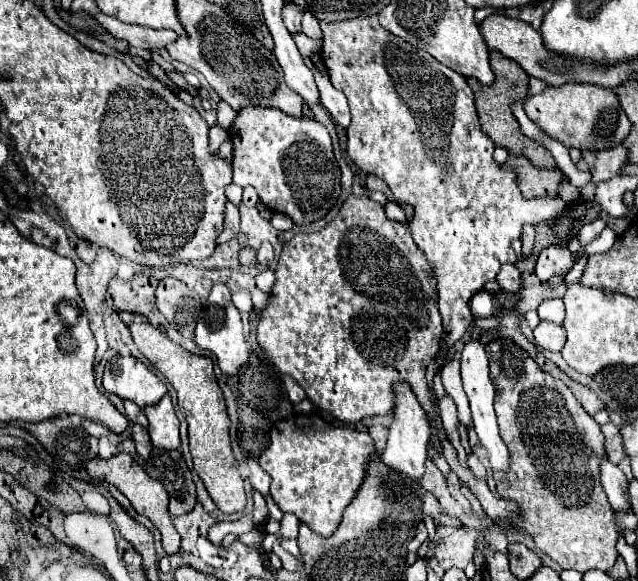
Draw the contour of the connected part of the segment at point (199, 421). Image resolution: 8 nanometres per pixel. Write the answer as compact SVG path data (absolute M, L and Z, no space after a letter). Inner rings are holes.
M140 314L132 316L128 330L138 350L148 358L148 362L154 368L158 368L166 376L166 380L174 386L178 394L178 406L182 406L188 422L188 440L190 440L194 470L204 482L210 498L224 514L242 512L246 506L244 482L238 474L236 460L230 448L230 436L228 436L230 418L226 414L224 396L214 375L213 361L206 356L186 352L184 348L174 344L166 334L162 334L158 328L152 328L152 324L148 324L148 320Z

